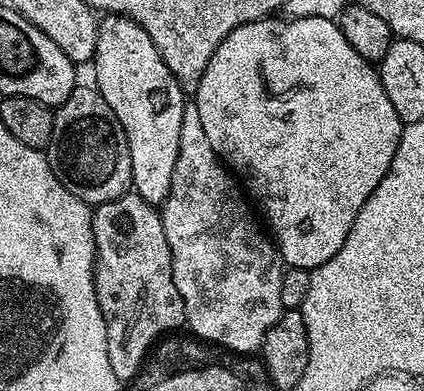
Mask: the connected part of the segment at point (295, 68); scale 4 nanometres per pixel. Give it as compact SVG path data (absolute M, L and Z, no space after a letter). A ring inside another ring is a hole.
M281 17L244 23L239 25L239 29L227 33L219 49L215 49L211 61L207 61L207 69L195 88L195 95L197 95L195 102L199 109L199 117L203 121L203 130L211 140L211 149L215 149L222 163L240 180L244 190L253 191L254 197L261 202L261 207L265 210L266 220L264 219L264 222L267 227L267 222L269 222L268 230L271 232L271 238L282 260L290 268L298 267L310 272L313 268L331 261L331 257L335 257L335 253L343 249L343 241L347 241L347 233L351 233L351 225L355 225L355 217L359 217L359 209L363 209L367 197L375 193L375 185L379 185L387 169L391 169L391 157L395 157L395 149L399 145L403 124L399 113L395 113L395 108L387 97L387 89L383 89L378 68L368 63L363 57L359 57L359 53L355 53L355 49L347 45L347 37L343 37L340 26L333 19L323 17L277 18Z

